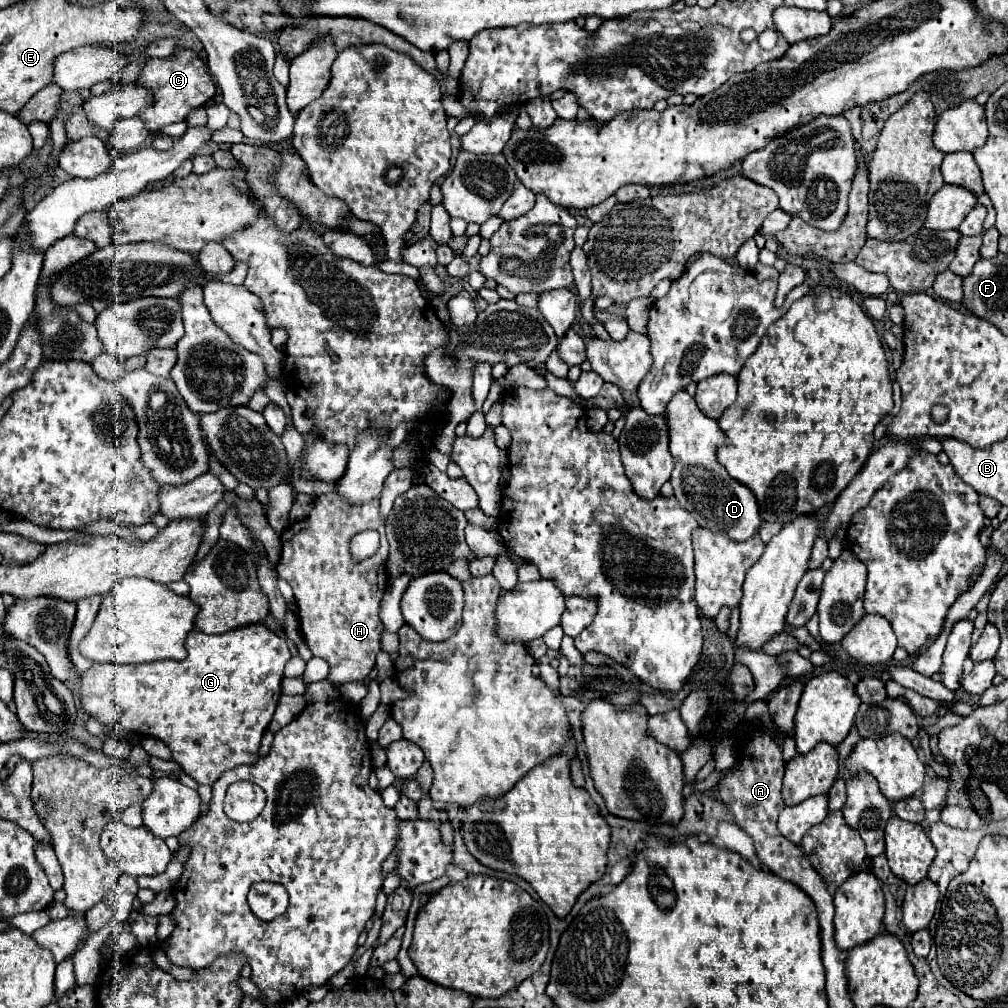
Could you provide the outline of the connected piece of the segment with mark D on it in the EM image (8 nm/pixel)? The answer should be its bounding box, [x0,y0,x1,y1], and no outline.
[666,390,764,542]

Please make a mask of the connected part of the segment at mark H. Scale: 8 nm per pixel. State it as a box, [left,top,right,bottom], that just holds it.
[276,494,388,686]

